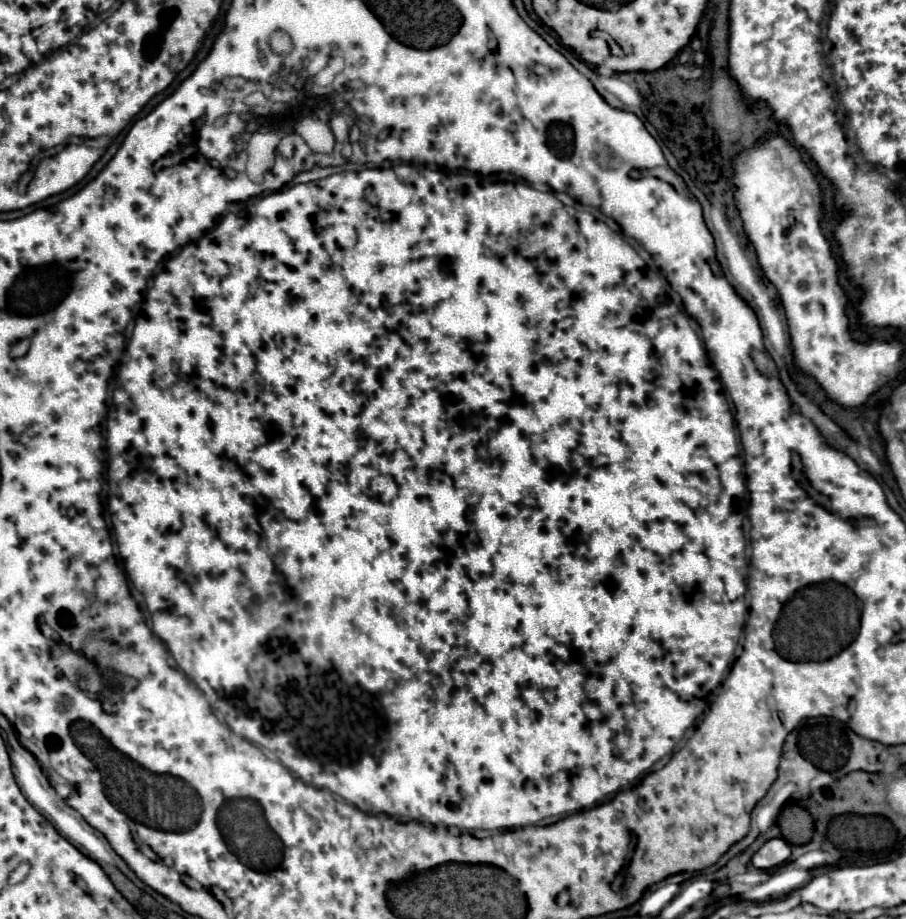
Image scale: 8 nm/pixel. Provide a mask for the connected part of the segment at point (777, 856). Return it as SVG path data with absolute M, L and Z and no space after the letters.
M770 839L766 841L752 857L752 865L756 869L774 869L786 863L790 857L790 845L784 839Z

